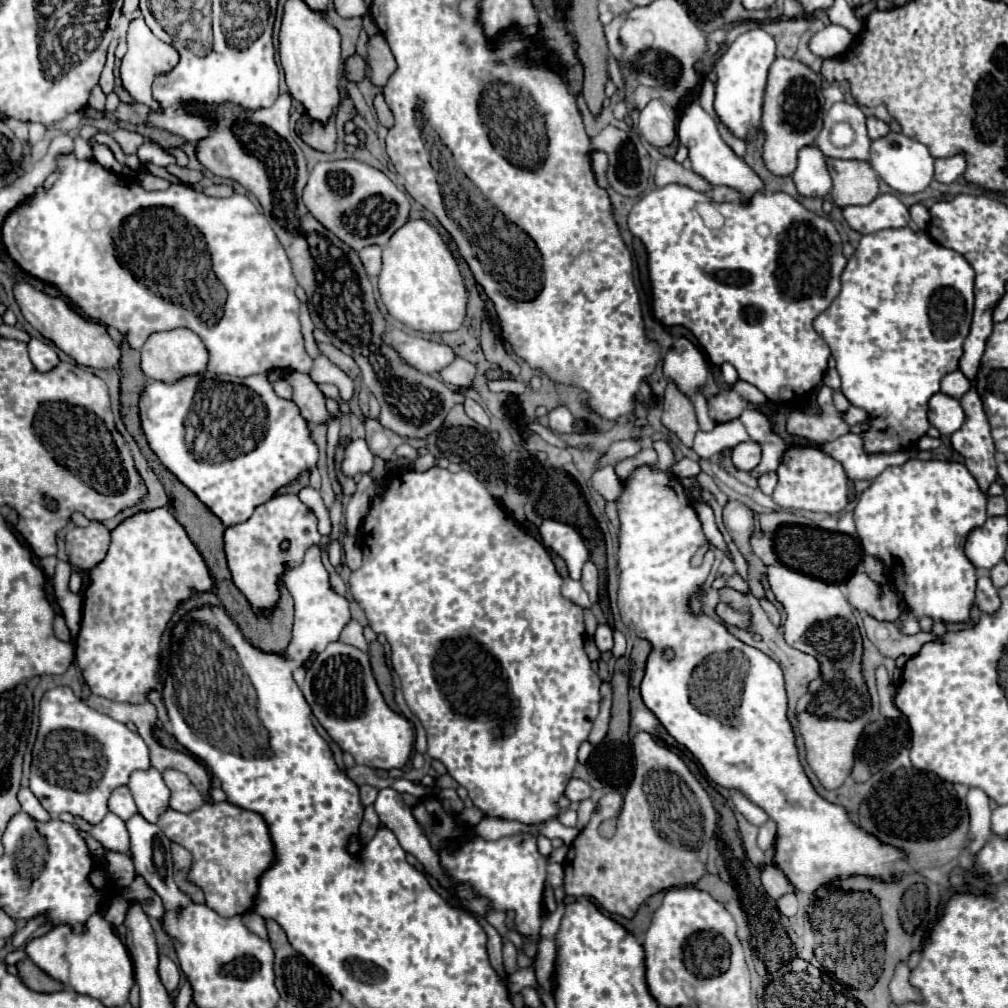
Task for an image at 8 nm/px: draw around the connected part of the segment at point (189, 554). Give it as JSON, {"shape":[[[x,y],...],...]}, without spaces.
{"shape":[[[154,509],[140,517],[130,517],[112,531],[106,561],[102,561],[102,565],[90,573],[82,625],[76,639],[76,663],[94,695],[128,703],[146,701],[146,693],[158,687],[158,653],[162,631],[168,629],[176,605],[190,597],[192,591],[212,591],[210,573],[202,561],[202,555],[198,549],[194,549],[186,531],[168,509]]]}

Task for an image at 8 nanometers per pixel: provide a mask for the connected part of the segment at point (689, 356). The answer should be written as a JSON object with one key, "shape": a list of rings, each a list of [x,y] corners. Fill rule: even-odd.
{"shape":[[[680,337],[664,357],[664,373],[682,393],[692,397],[706,383],[708,365],[700,349],[686,337]]]}

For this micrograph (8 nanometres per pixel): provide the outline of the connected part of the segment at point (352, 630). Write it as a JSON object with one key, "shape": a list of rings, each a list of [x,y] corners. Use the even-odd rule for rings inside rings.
{"shape":[[[350,621],[350,623],[344,627],[344,631],[342,631],[342,635],[340,635],[340,641],[346,643],[346,645],[356,647],[356,649],[360,649],[360,651],[368,651],[368,641],[364,639],[364,635],[362,635],[362,625],[360,625],[358,621]]]}

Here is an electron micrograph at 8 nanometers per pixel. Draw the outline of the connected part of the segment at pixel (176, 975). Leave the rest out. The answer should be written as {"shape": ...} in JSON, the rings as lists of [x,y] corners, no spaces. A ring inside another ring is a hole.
{"shape":[[[160,957],[158,971],[160,971],[160,977],[162,977],[164,987],[170,993],[174,993],[178,989],[178,985],[180,985],[180,969],[178,969],[178,965],[170,957]]]}

